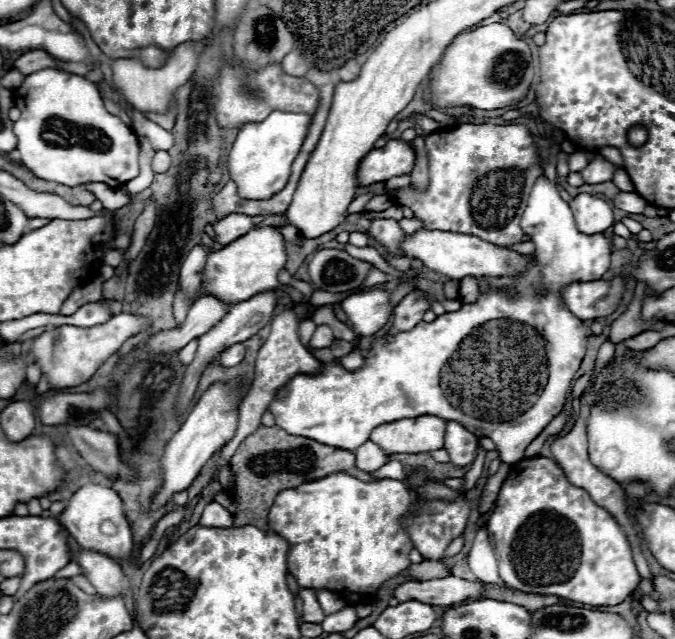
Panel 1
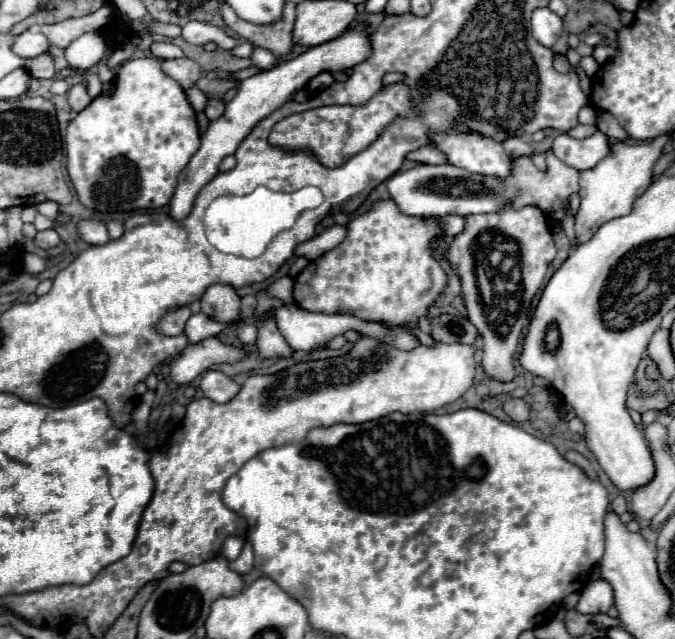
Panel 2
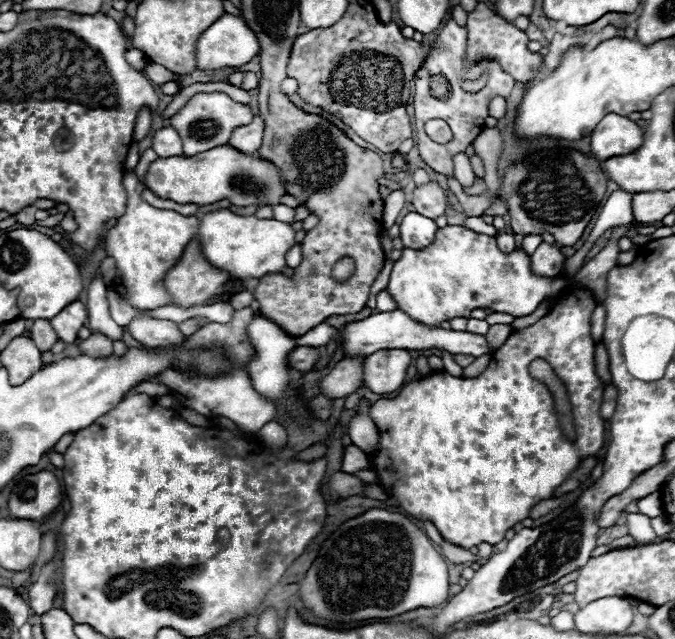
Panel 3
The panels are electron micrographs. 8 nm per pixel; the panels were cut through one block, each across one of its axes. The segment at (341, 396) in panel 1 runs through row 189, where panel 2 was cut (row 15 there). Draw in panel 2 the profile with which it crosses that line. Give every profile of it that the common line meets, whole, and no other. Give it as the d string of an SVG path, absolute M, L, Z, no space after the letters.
M538 8L532 14L532 34L542 46L554 46L562 34L562 20L550 8Z

